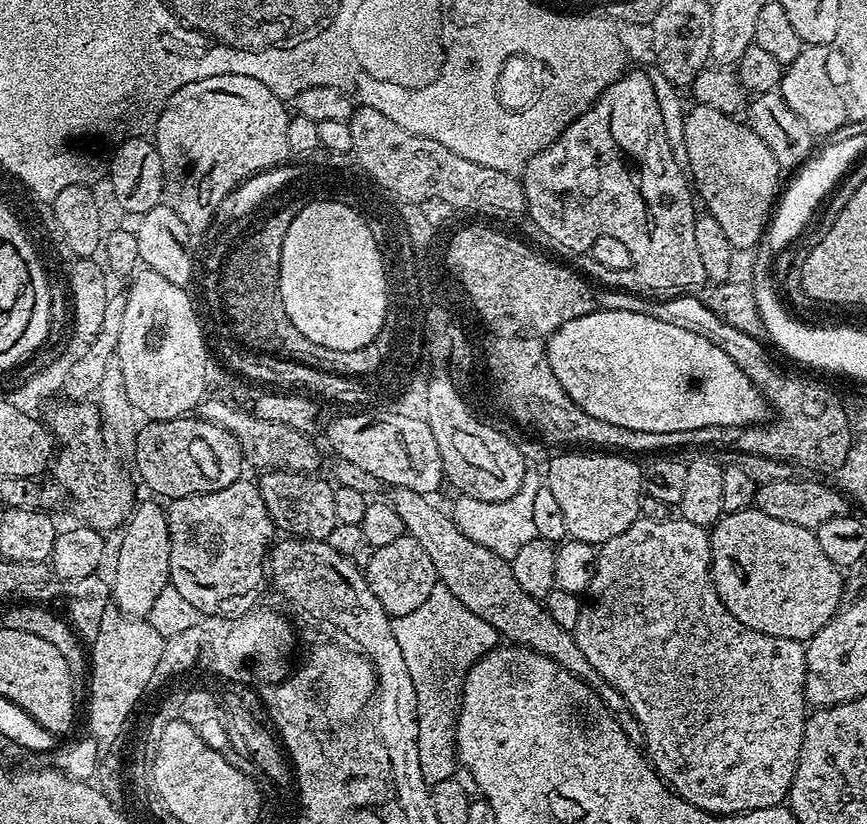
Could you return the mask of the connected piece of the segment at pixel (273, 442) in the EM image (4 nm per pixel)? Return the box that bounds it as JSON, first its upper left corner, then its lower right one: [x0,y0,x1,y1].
[198,395,320,474]

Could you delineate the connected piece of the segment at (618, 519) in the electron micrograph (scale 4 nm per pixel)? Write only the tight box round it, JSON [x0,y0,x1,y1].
[546,450,642,546]

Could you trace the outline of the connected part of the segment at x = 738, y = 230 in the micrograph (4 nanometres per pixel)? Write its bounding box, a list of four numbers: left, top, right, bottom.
[684,104,782,249]

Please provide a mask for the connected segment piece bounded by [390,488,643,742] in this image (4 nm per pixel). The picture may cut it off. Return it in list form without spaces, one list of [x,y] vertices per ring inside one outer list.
[[[392,488],[391,503],[404,523],[404,531],[414,537],[420,546],[429,554],[434,562],[437,579],[446,587],[456,600],[475,616],[482,618],[491,625],[499,635],[510,639],[513,645],[529,647],[532,651],[558,661],[572,676],[576,676],[596,691],[597,696],[613,713],[620,728],[628,739],[636,742],[643,737],[637,718],[627,709],[625,699],[618,690],[614,690],[608,682],[590,665],[580,647],[576,645],[575,637],[569,629],[564,629],[545,611],[543,603],[527,595],[522,586],[514,579],[511,563],[503,556],[494,554],[488,547],[474,542],[458,530],[458,526],[449,513],[442,514],[427,500],[425,493]]]

